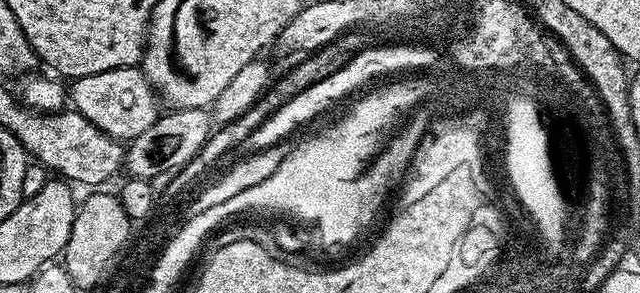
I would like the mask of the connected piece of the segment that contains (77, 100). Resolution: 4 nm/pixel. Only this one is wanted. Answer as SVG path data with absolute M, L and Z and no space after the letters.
M140 67L103 70L99 74L78 76L72 81L67 96L72 107L103 134L128 142L155 123L159 115L159 97Z

